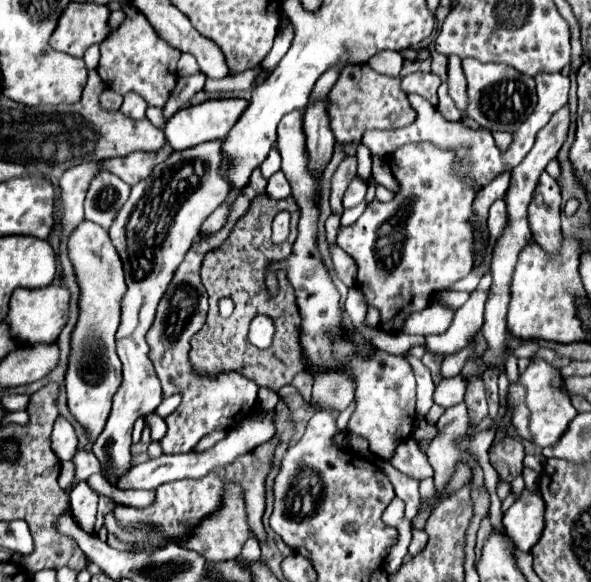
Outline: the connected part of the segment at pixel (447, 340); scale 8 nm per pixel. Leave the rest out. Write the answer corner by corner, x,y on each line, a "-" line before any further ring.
485,274
478,287
470,294
470,300
456,310
454,320
450,328
444,334
428,336
426,348
430,352
438,354
454,354
468,346
468,342
474,338
474,334
482,328
484,322
484,304
488,299
490,286
492,284
491,274

